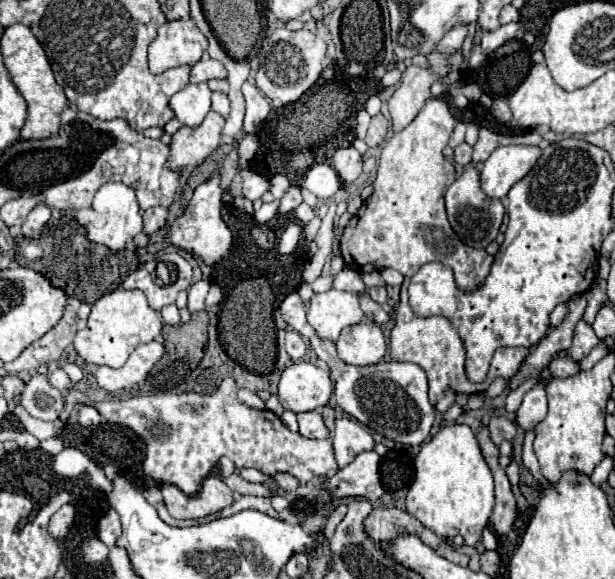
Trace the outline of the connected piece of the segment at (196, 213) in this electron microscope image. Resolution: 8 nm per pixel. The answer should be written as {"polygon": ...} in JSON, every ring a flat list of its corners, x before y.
{"polygon":[[216,170,204,184,200,184,194,190,194,196,186,206,184,214,170,222,168,242,174,244,176,248,198,254,206,264,218,262,222,256,230,252,230,246,232,246,232,232,224,224,220,210,222,210,222,188,220,188,220,172]]}

